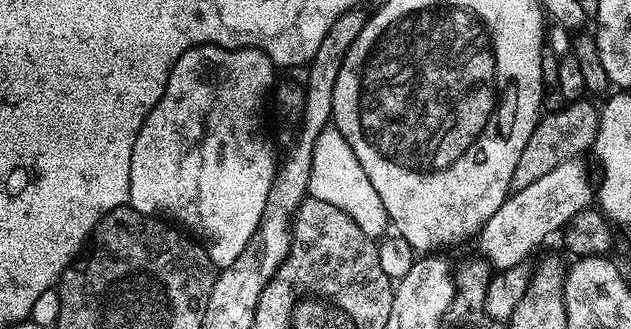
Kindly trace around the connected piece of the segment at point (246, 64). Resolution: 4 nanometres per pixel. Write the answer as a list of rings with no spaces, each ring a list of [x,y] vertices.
[[[193,44],[190,50],[186,50],[174,62],[162,98],[158,98],[154,110],[150,110],[150,114],[146,114],[146,122],[142,122],[142,126],[134,138],[134,150],[130,154],[128,204],[134,210],[147,216],[167,217],[169,221],[175,222],[185,229],[192,228],[188,230],[193,237],[200,238],[200,235],[204,235],[202,237],[204,249],[208,251],[210,262],[215,264],[217,269],[230,266],[230,262],[235,262],[238,254],[242,254],[242,250],[246,250],[246,242],[250,242],[254,230],[258,230],[262,210],[266,210],[266,194],[270,194],[270,186],[276,177],[278,156],[272,153],[272,144],[264,137],[264,128],[260,125],[259,116],[259,112],[264,108],[264,100],[266,104],[266,97],[274,84],[272,72],[274,73],[272,59],[260,48],[220,48],[216,44]]]

